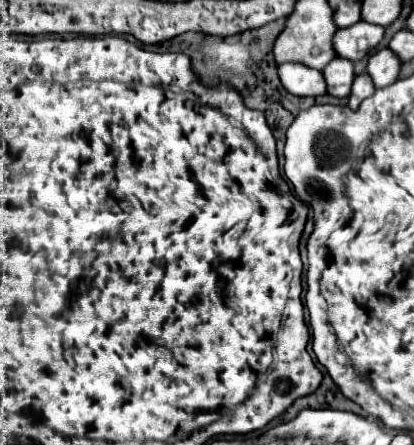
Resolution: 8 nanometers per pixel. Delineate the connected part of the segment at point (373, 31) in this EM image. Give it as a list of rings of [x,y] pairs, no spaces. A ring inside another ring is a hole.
[[[360,20],[354,26],[338,30],[338,36],[334,36],[334,46],[338,48],[338,56],[358,62],[380,44],[382,36],[384,36],[382,26]]]

